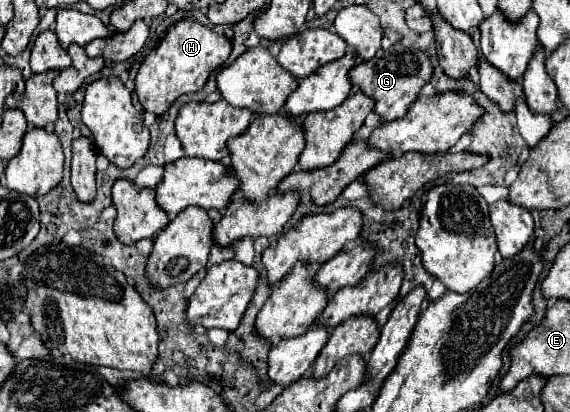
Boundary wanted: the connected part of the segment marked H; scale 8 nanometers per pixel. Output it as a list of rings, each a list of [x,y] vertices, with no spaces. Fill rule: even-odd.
[[[183,18],[175,22],[167,30],[157,50],[153,50],[143,60],[137,72],[135,92],[139,96],[143,110],[161,116],[179,96],[187,92],[199,92],[205,86],[209,74],[227,62],[229,54],[231,54],[231,42],[223,34],[199,24],[193,18]]]

